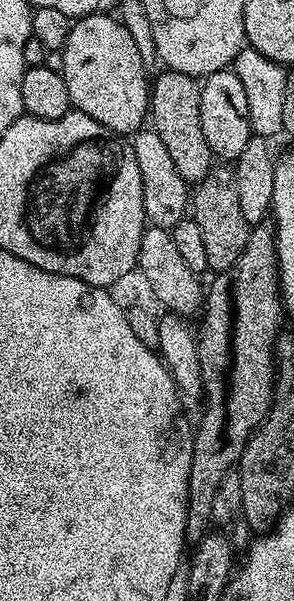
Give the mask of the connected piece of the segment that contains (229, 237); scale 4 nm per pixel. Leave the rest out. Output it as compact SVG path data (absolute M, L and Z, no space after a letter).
M216 164L193 189L193 218L201 229L205 255L208 256L207 268L211 271L232 269L237 255L245 247L249 232L249 222L241 215L241 203L237 203L237 187L234 172L226 164Z

